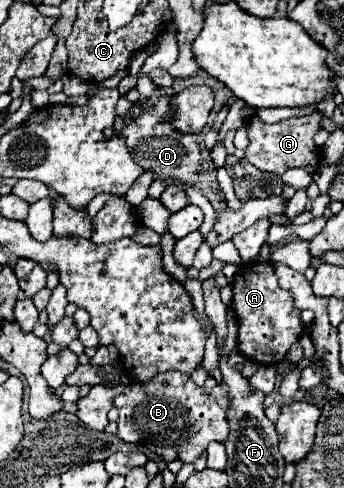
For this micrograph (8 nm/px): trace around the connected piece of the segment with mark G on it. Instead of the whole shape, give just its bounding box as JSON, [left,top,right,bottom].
[244,111,322,175]

